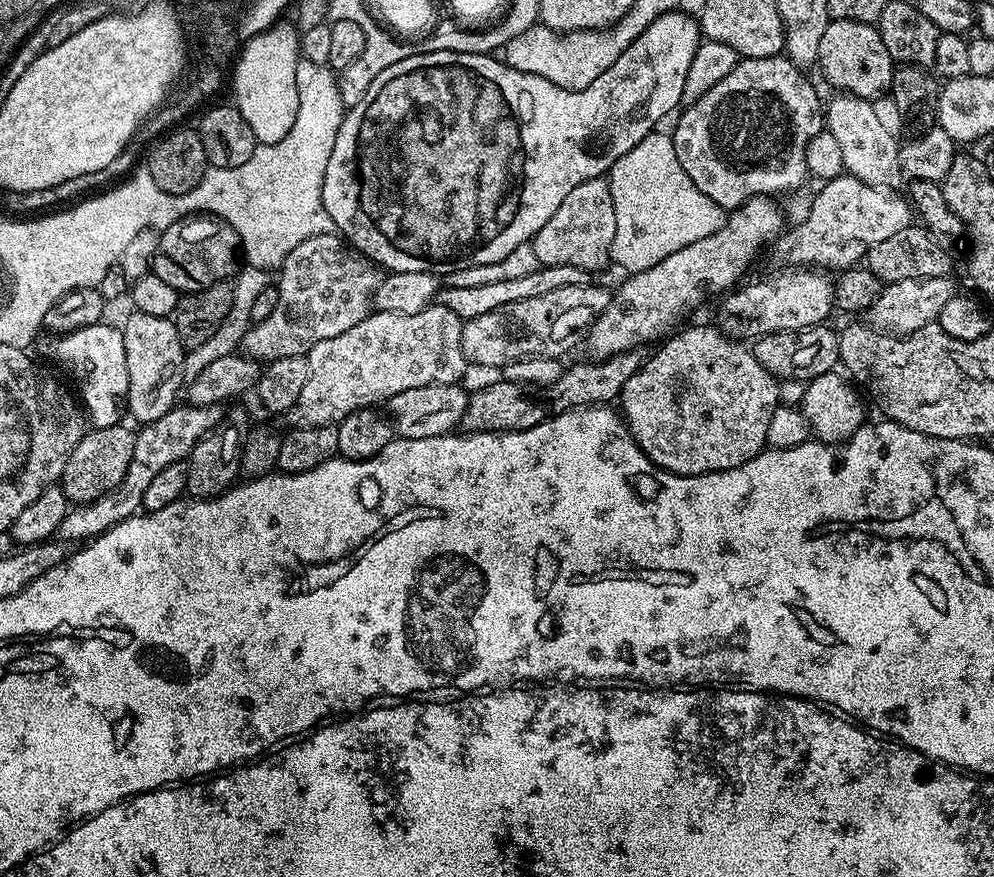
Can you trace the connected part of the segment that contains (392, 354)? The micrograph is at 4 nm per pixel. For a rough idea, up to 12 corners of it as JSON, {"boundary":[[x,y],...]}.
{"boundary":[[438,303],[373,310],[309,350],[292,426],[463,381],[464,325]]}

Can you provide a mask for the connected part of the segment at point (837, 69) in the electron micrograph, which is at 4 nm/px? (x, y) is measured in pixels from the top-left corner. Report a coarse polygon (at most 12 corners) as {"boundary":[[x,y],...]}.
{"boundary":[[829,19],[816,64],[841,93],[879,101],[894,61],[876,24]]}

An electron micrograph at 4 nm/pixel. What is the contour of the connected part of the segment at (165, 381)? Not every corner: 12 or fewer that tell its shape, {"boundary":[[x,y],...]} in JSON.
{"boundary":[[129,311],[126,412],[177,407],[186,349],[175,319]]}

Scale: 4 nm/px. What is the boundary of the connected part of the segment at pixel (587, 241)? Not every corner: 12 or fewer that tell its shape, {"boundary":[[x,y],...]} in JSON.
{"boundary":[[574,186],[530,242],[542,266],[609,267],[614,198]]}

